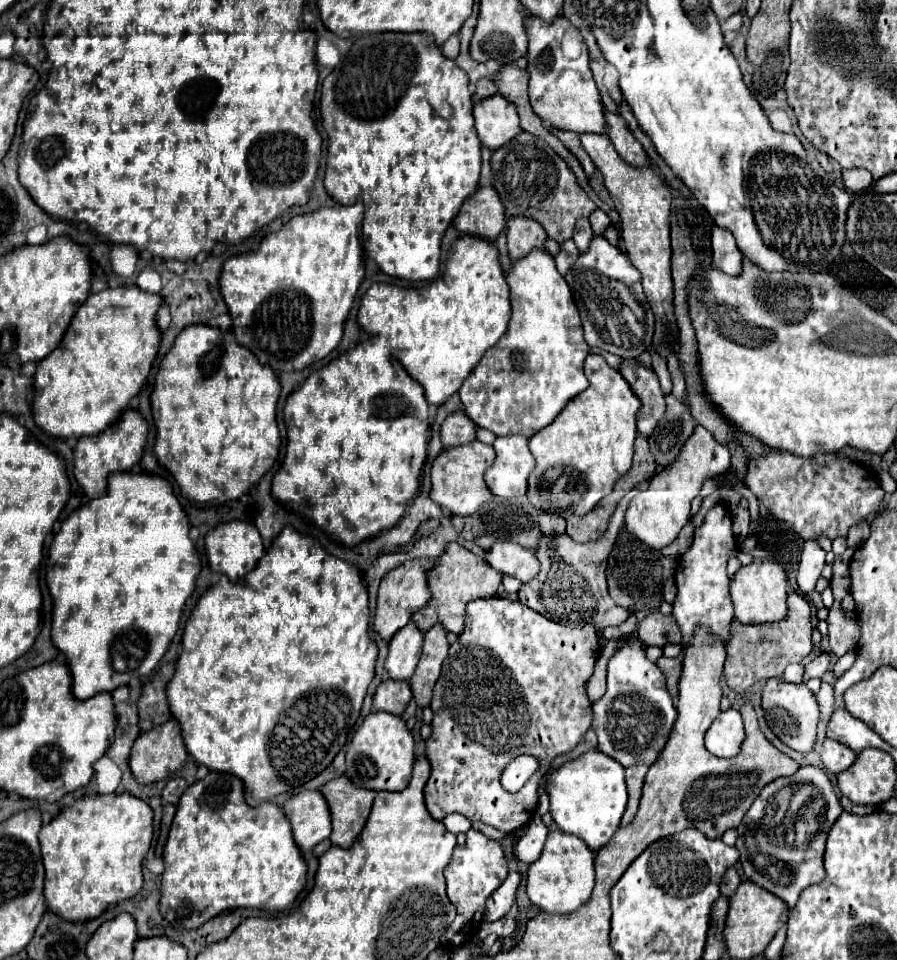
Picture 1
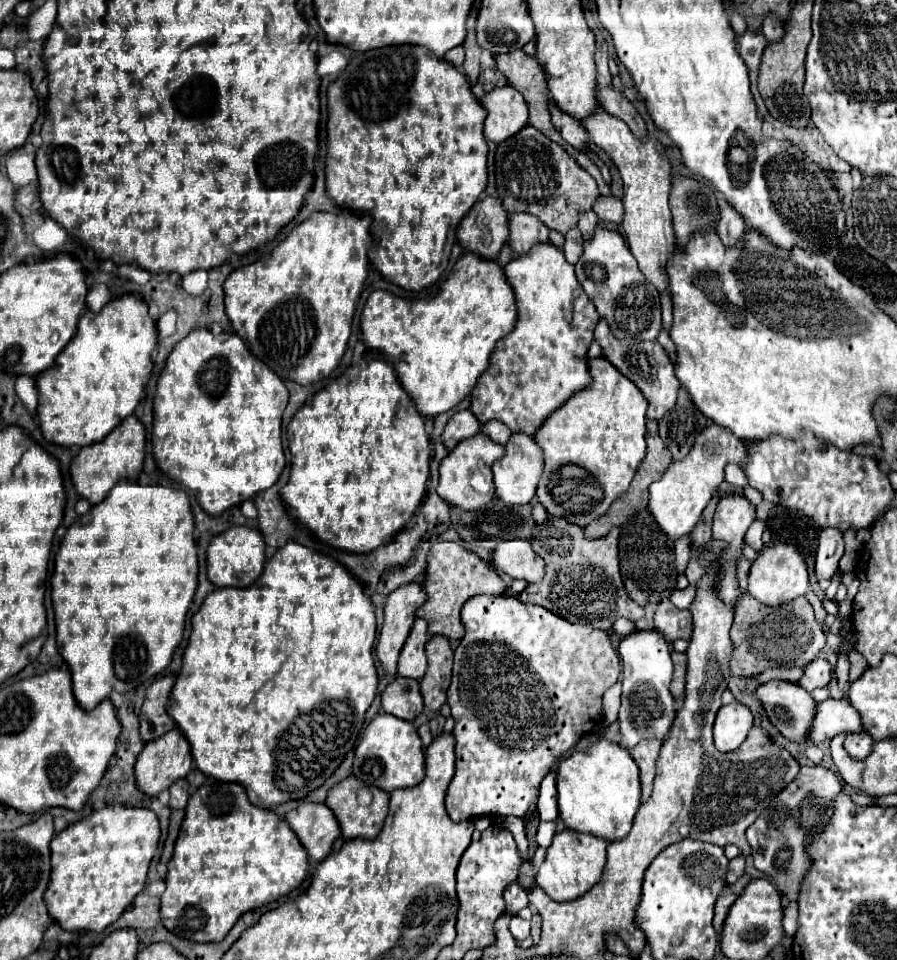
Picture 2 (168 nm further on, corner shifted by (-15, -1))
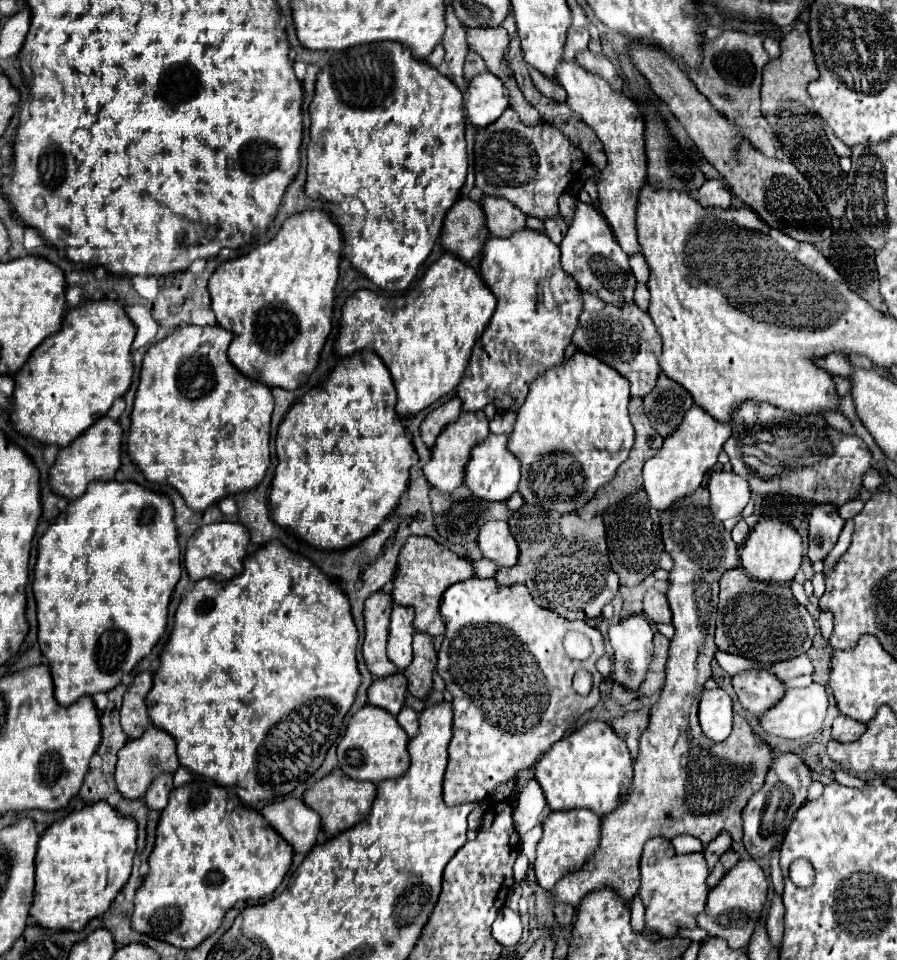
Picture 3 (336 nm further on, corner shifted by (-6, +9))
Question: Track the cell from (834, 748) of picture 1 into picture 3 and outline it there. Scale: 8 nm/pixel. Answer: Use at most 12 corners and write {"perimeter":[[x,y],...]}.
{"perimeter":[[848,716],[832,724],[832,738],[854,742],[866,732],[866,724]]}

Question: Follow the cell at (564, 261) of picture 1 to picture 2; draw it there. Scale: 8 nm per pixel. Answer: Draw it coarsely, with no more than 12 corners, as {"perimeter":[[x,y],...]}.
{"perimeter":[[579,228],[565,234],[563,252],[569,264],[583,254],[583,238]]}

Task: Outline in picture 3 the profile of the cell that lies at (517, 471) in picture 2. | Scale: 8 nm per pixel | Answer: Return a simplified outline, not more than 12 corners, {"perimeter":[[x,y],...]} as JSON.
{"perimeter":[[506,434],[476,444],[464,484],[482,500],[518,490],[520,464]]}

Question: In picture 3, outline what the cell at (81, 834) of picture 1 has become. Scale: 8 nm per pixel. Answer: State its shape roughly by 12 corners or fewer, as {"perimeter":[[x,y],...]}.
{"perimeter":[[106,802],[40,838],[30,916],[80,932],[128,882],[138,824]]}

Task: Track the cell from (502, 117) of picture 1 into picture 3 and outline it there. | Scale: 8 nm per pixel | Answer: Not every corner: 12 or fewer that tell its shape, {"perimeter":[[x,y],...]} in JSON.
{"perimeter":[[492,72],[468,84],[466,116],[486,128],[506,108],[506,86]]}

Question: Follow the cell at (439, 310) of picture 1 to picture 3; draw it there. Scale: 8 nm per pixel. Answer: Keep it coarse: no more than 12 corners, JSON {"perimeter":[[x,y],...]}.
{"perimeter":[[446,252],[402,296],[356,290],[336,352],[376,352],[400,416],[460,384],[496,310]]}

